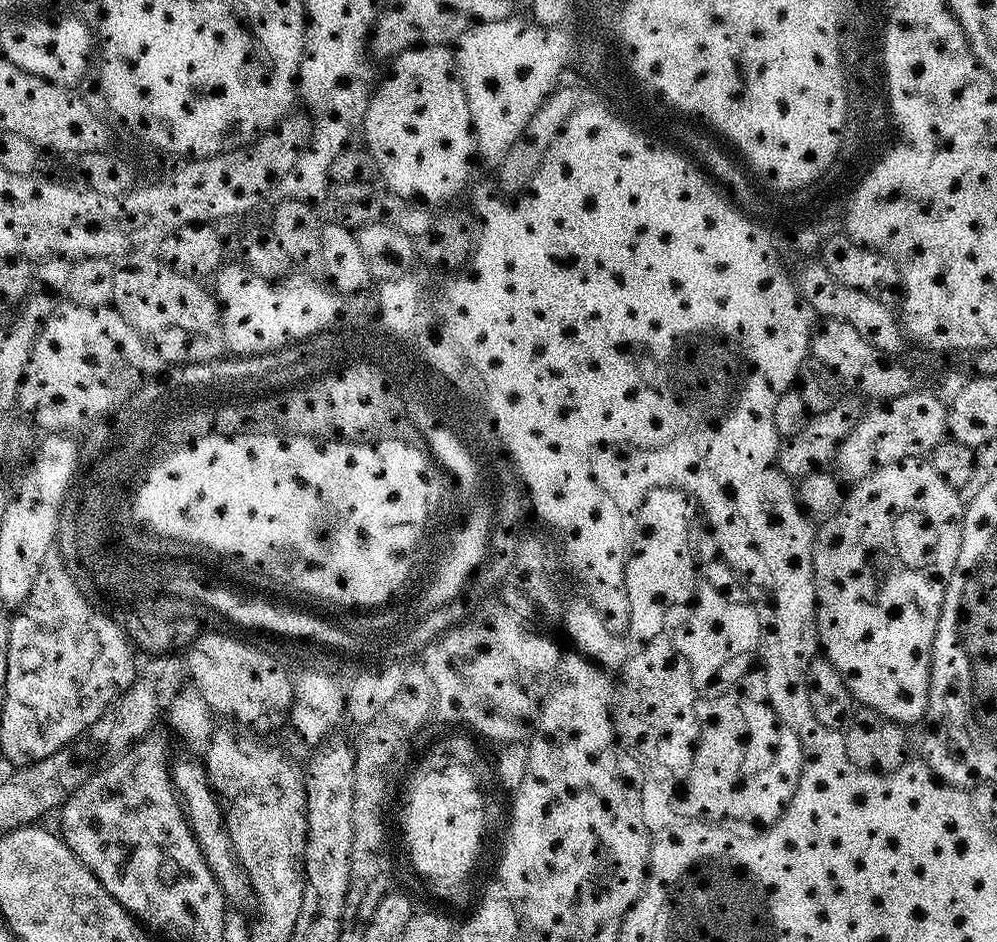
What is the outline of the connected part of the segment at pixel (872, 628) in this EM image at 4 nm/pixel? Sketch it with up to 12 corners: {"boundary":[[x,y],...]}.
{"boundary":[[882,466],[816,528],[816,635],[853,701],[928,714],[965,501]]}

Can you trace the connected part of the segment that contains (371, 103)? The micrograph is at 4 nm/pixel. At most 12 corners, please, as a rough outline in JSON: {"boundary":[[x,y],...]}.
{"boundary":[[447,44],[393,56],[362,129],[383,187],[437,206],[472,176]]}

